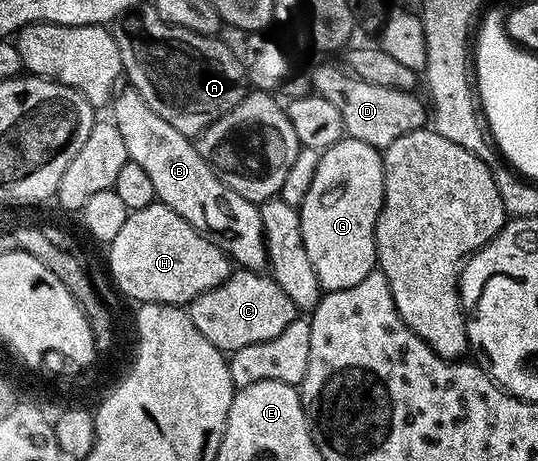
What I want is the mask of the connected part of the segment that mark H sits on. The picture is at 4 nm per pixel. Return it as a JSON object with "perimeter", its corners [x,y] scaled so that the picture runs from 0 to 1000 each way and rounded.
{"perimeter":[[[297,440],[245,456],[199,540],[212,614],[255,657],[344,666],[377,631],[422,607],[429,590],[429,568],[413,540],[362,501],[340,466],[325,466],[318,449]]]}

